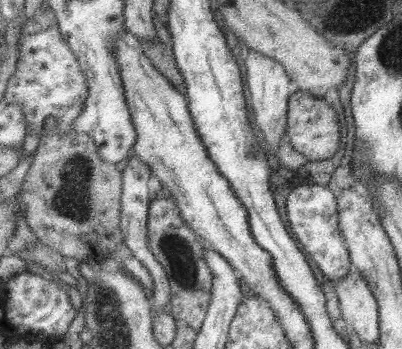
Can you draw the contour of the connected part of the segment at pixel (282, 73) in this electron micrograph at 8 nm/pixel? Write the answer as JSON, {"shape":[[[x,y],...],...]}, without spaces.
{"shape":[[[252,50],[248,56],[248,81],[251,89],[252,106],[256,115],[256,123],[265,134],[266,141],[278,153],[283,139],[288,135],[289,111],[292,97],[292,79],[290,73],[277,59],[268,57],[262,52]]]}

